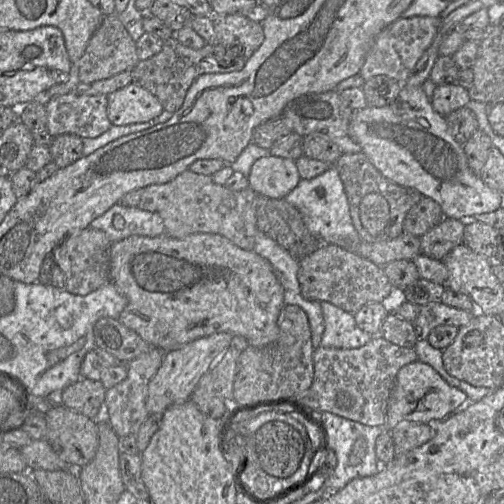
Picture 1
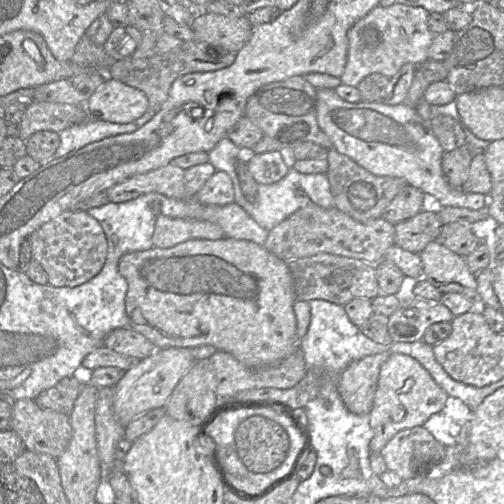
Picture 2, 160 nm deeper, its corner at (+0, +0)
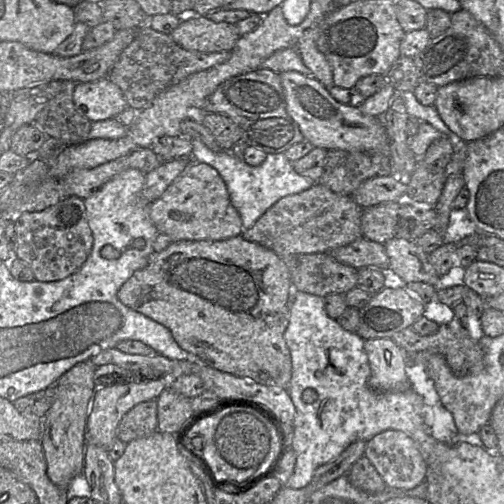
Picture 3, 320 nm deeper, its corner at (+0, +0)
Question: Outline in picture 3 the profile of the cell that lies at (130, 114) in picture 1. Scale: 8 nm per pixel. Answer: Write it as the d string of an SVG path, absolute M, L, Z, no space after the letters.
M108 78L76 83L73 101L91 122L117 118L128 107L121 89Z

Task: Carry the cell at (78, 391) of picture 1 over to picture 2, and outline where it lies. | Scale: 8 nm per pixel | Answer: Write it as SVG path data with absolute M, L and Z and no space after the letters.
M65 378L39 394L34 401L43 409L69 415L82 387L83 384L76 378Z

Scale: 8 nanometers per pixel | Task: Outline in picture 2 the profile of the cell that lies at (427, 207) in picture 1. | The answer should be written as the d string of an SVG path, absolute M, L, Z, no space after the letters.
M407 184L390 202L382 217L395 225L407 220L423 210L424 193Z

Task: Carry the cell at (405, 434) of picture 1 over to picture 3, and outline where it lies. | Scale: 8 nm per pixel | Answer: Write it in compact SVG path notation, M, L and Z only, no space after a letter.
M386 430L367 441L364 456L370 460L387 487L409 490L426 478L427 465L412 438L402 431Z

